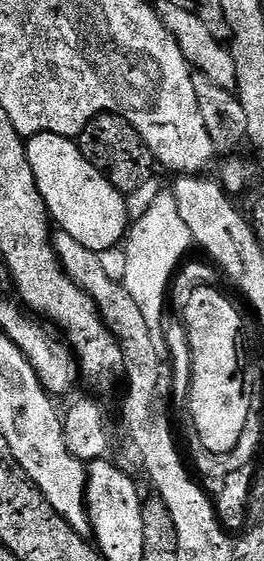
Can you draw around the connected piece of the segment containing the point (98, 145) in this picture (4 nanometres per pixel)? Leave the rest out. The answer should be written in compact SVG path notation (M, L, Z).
M98 115L78 134L76 142L84 157L88 157L88 161L92 161L92 165L96 165L96 169L100 169L106 180L120 192L135 191L144 185L144 181L155 178L156 160L153 152L148 149L138 130L124 121L124 117Z

